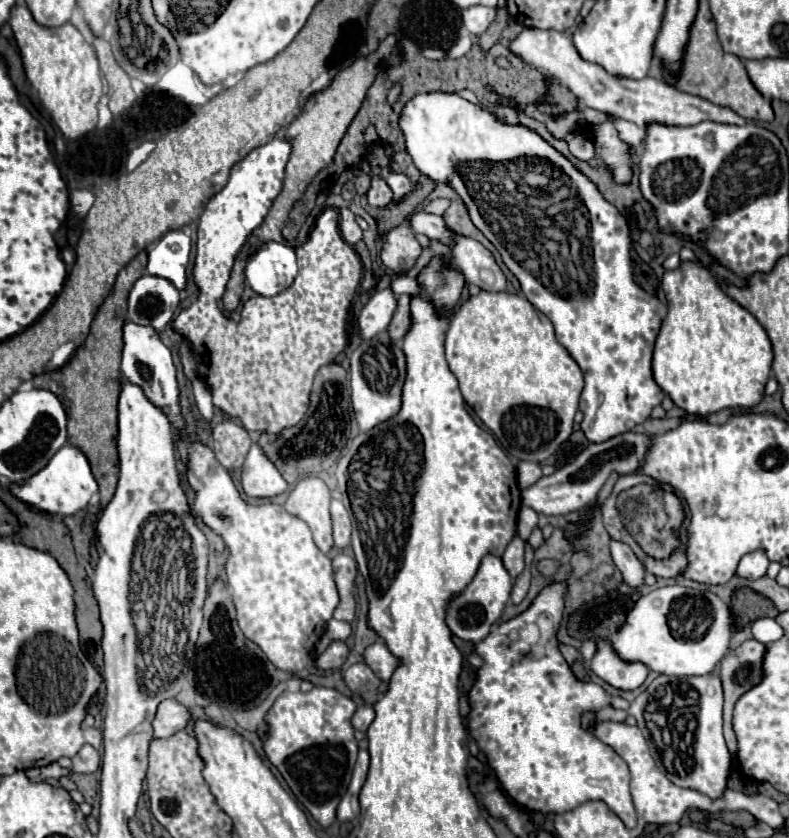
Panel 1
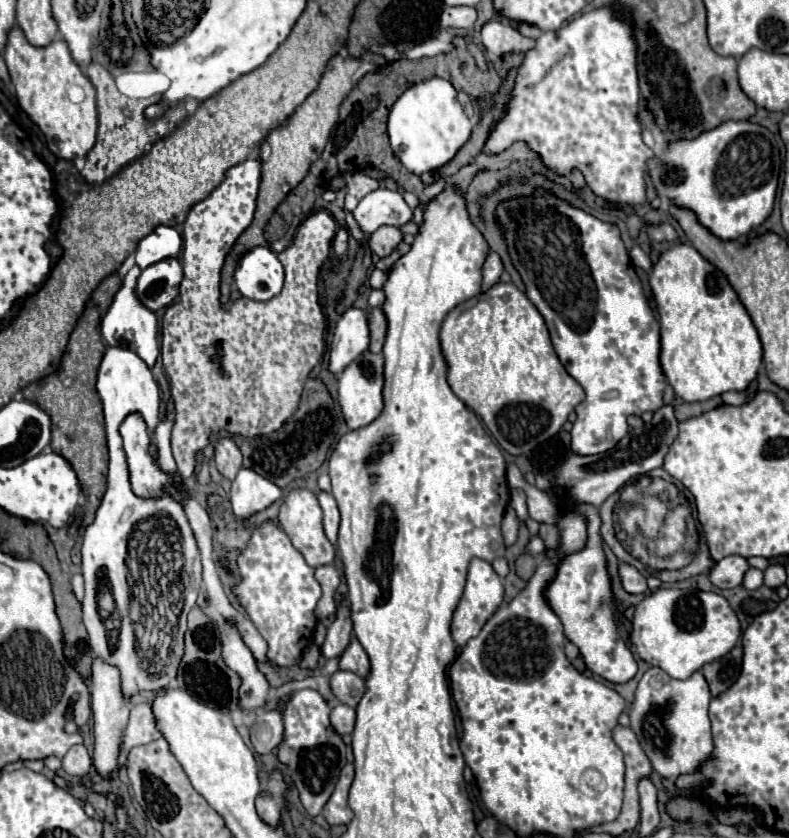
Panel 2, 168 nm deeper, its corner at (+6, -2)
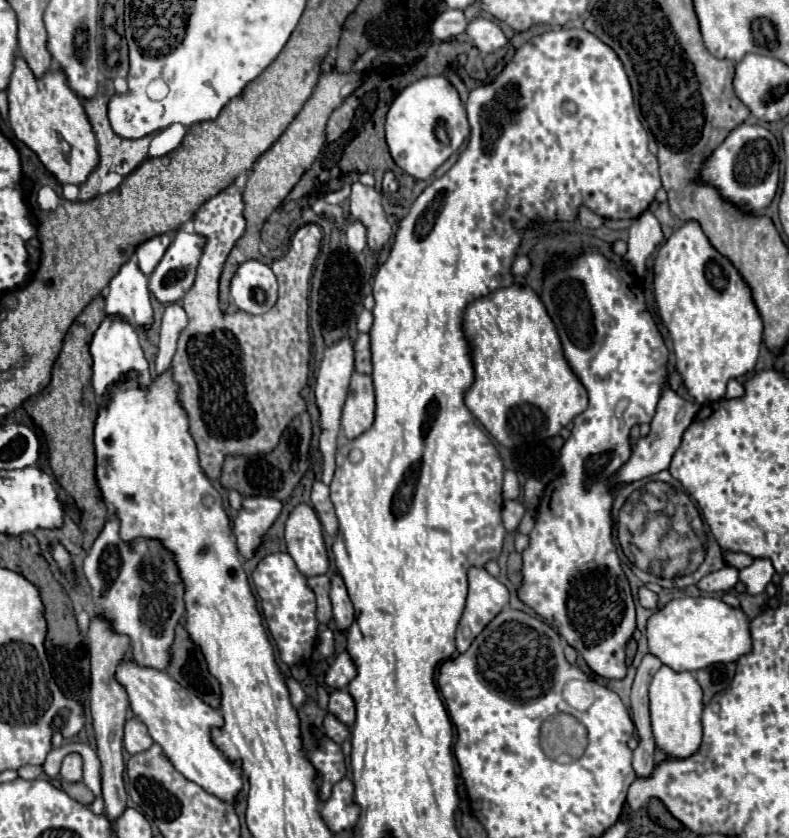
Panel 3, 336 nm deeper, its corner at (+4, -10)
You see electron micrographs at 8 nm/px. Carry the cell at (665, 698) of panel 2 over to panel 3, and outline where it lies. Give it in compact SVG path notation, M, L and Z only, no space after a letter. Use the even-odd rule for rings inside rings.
M661 666L655 672L651 686L649 686L649 700L651 700L651 730L655 738L655 746L667 758L689 758L699 752L703 740L703 690L697 678L691 672L671 672L671 668Z

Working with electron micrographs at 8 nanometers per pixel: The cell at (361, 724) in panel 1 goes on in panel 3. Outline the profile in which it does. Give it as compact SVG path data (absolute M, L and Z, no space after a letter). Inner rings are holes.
M327 714L327 716L325 716L325 720L323 720L323 732L325 732L327 738L335 740L337 744L343 744L343 740L349 738L349 734L351 734L349 726L345 726L345 724L343 724L341 720L337 720L333 714Z

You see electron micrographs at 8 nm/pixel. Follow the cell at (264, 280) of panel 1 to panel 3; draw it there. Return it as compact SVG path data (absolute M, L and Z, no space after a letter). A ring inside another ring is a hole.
M247 260L231 280L231 298L239 310L265 314L277 302L277 278L271 266L259 260Z

